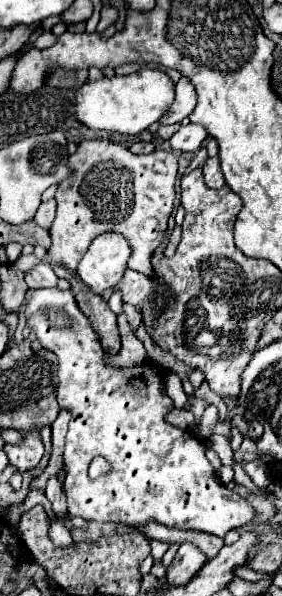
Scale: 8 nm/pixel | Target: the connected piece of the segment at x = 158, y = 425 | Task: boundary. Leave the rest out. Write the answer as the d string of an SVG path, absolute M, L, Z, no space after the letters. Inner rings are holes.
M28 289L26 315L28 325L42 347L58 355L58 405L60 409L72 413L64 445L64 495L70 517L84 517L90 521L126 527L158 521L172 529L194 529L218 537L224 537L230 529L244 527L254 519L254 509L218 481L216 471L206 459L204 441L166 421L166 415L174 409L174 401L166 395L166 377L172 373L170 369L160 369L152 361L136 363L132 367L106 365L104 359L110 355L102 349L100 337L92 329L88 317L78 309L72 289ZM96 455L102 455L112 463L112 473L90 481L86 471Z

